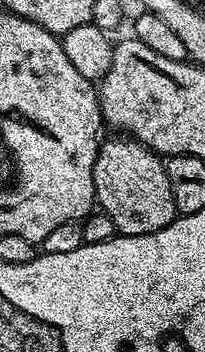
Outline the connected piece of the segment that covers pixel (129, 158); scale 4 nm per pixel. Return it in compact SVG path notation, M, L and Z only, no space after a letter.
M112 135L108 142L96 150L94 163L94 191L96 205L114 223L122 237L150 235L162 231L178 216L174 191L170 191L168 166L161 154L147 149L141 141L127 135Z

